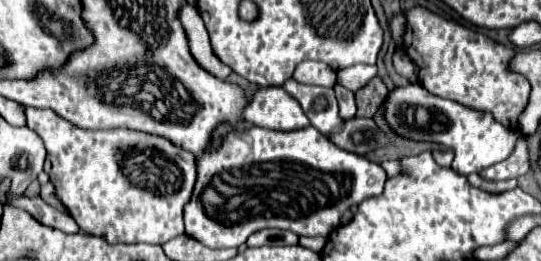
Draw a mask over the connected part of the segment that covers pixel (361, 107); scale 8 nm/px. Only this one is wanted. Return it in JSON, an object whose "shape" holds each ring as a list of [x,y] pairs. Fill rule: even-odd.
{"shape":[[[373,78],[367,86],[363,86],[355,92],[357,116],[359,118],[373,118],[375,112],[379,110],[379,106],[383,104],[385,96],[387,96],[387,86],[379,78]]]}

